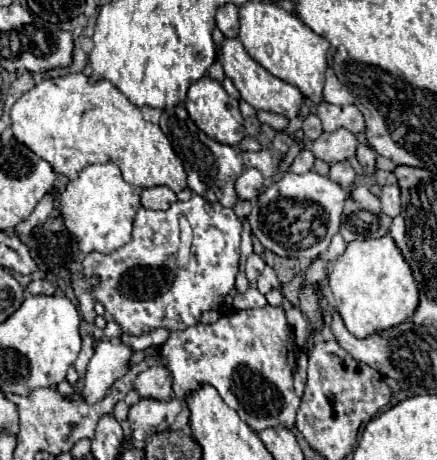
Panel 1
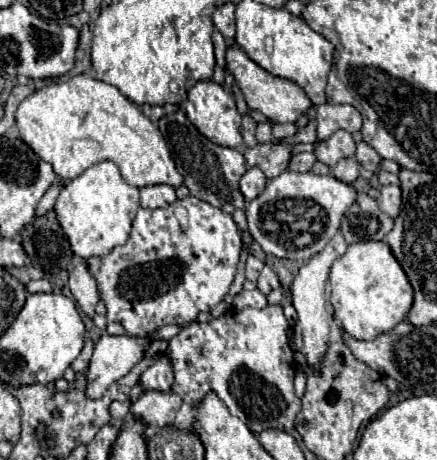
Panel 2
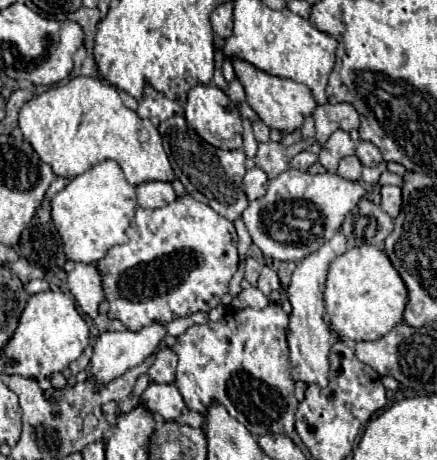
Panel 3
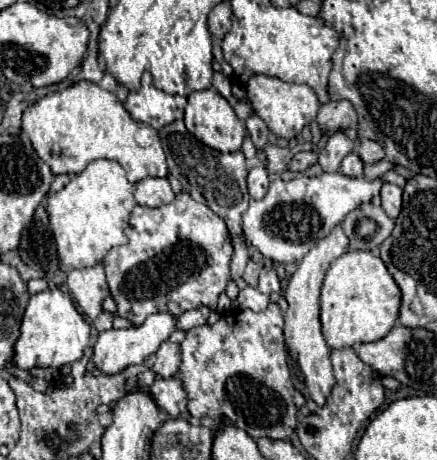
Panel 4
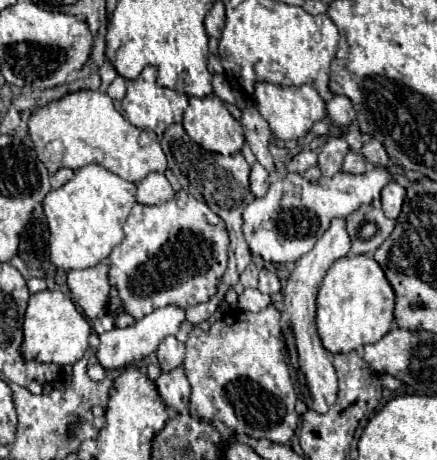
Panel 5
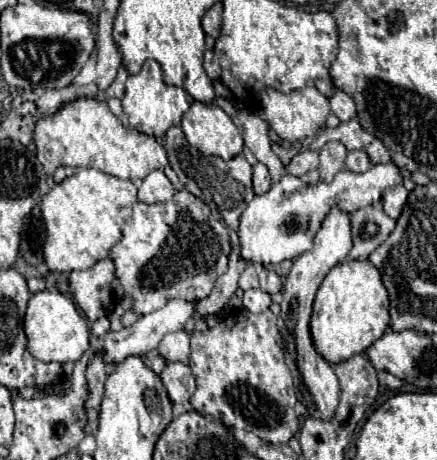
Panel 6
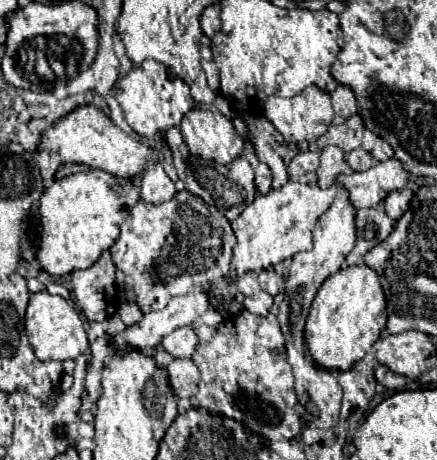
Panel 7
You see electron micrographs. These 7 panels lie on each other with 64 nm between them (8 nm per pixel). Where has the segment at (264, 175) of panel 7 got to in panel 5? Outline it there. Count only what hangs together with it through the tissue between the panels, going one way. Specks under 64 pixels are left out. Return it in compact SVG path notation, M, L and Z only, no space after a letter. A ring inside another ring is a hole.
M256 162L250 172L250 190L254 196L264 196L268 192L268 186L270 186L270 174L262 164Z

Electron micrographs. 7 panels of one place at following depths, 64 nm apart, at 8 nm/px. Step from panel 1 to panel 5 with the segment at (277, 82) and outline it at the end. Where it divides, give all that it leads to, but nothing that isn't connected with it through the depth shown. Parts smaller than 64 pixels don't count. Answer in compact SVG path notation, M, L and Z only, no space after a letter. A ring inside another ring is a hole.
M260 82L256 84L256 92L254 92L254 100L256 100L256 108L258 112L264 116L264 120L270 124L270 130L276 138L280 140L298 140L304 138L312 126L320 120L324 120L324 108L326 102L320 98L320 94L312 88L312 86L290 86L290 88L280 88L276 84L268 84L268 82Z

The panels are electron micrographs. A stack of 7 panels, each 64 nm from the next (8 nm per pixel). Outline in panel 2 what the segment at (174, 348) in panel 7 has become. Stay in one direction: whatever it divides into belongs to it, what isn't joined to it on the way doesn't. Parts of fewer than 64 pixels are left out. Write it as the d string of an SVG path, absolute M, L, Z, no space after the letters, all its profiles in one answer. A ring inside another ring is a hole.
M162 354L160 360L140 376L140 384L144 386L144 390L170 390L172 382L174 370L172 360L168 360L168 354Z

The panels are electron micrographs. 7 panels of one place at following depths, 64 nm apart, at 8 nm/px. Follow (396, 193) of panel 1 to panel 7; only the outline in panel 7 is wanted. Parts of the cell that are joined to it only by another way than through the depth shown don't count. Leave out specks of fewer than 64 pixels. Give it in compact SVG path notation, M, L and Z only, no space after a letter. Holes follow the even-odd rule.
M408 188L392 190L384 200L384 212L388 214L388 218L392 218L392 220L400 218L400 214L406 210L410 198L412 198L412 192Z

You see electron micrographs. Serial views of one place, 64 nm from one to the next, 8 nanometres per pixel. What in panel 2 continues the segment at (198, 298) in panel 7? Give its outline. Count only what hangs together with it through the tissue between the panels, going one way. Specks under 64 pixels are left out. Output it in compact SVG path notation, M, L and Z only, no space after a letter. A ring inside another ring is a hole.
M102 334L94 346L94 356L86 372L88 380L86 394L90 398L100 398L112 382L126 376L132 370L132 366L136 366L144 358L144 352L152 342L154 338L150 334L146 336Z

